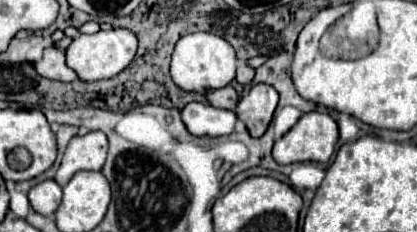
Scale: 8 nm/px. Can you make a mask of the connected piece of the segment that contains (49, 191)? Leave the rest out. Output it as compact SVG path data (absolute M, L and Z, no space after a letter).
M44 180L28 192L28 200L36 212L52 216L62 200L62 188L54 180Z

